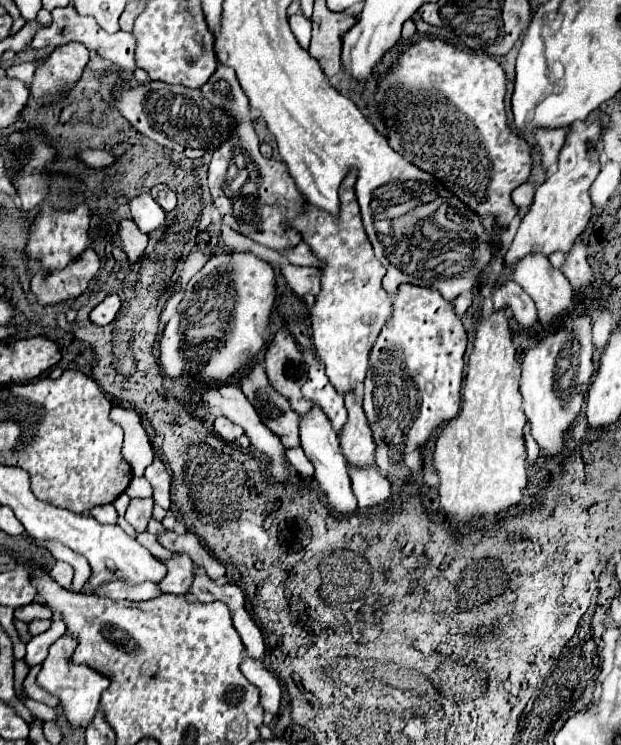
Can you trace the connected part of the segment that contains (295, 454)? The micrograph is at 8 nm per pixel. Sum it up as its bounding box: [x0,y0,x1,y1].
[287,447,313,479]

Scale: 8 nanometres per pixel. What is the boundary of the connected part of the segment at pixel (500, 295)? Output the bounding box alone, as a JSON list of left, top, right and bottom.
[491,281,539,329]

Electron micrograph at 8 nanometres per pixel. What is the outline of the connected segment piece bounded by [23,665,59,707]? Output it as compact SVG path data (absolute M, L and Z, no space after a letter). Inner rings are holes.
M39 665L29 669L29 673L27 673L25 681L23 681L23 689L25 689L25 693L27 693L31 699L35 699L35 701L39 701L39 703L45 703L45 705L49 705L49 707L57 707L57 705L59 705L59 699L55 699L53 695L45 693L45 691L35 683L35 677L37 677L39 669L41 669Z

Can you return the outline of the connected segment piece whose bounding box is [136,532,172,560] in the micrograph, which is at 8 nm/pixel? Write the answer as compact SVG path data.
M149 532L137 533L136 541L160 560L169 559L172 555L172 552L163 548L157 541L156 536Z

